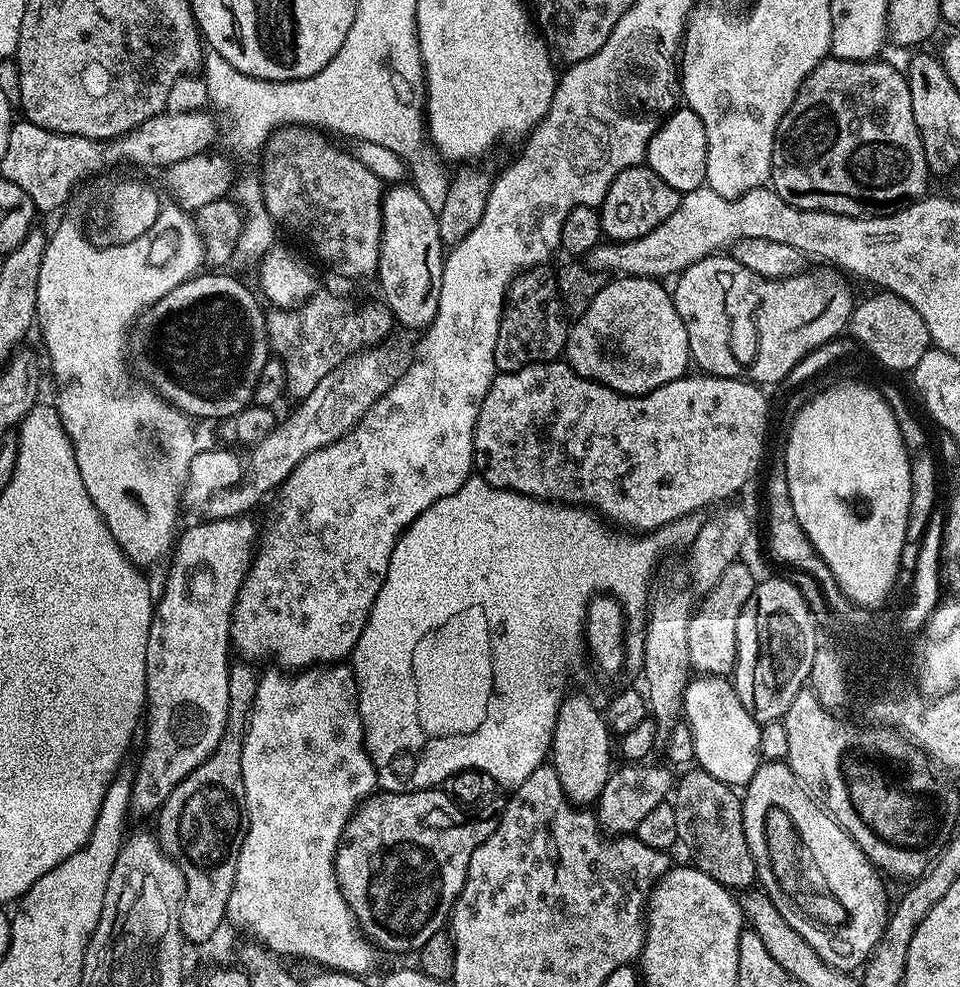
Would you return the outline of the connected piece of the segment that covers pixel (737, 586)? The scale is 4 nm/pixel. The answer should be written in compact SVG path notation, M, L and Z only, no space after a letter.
M737 562L726 566L722 578L708 592L703 593L704 600L695 605L692 617L689 619L687 645L689 646L691 671L701 676L731 677L732 667L736 664L736 643L740 640L740 615L744 607L749 607L753 599L758 576L752 573L752 568L745 562Z

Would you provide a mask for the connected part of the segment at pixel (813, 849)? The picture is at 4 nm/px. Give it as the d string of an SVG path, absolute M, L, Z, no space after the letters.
M816 801L809 802L806 818L792 820L809 861L811 858L828 886L827 893L841 902L847 911L848 919L844 927L847 932L846 942L852 946L852 956L849 958L850 971L861 969L870 960L881 941L889 920L890 902L888 904L888 894L880 878L881 873L868 856L863 854L847 830Z

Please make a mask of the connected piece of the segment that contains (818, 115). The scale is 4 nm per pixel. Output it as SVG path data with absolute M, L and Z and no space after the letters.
M825 58L802 82L790 110L776 127L770 187L790 206L843 216L888 216L929 195L926 150L914 122L908 77L884 58Z

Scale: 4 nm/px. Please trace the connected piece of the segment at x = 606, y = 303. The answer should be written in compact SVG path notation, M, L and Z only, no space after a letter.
M617 275L615 278L609 279L605 283L602 290L598 290L598 298L594 298L594 302L590 302L590 310L586 310L586 314L582 314L571 325L568 334L568 343L566 345L566 363L572 367L579 376L585 380L594 380L598 384L604 384L608 388L612 388L615 392L622 396L644 396L648 392L652 392L655 388L660 388L664 384L669 384L680 379L690 368L690 357L688 354L688 339L686 338L686 328L682 322L682 318L678 318L678 310L672 301L672 293L666 287L663 288L661 281L656 278L647 276L622 276Z

